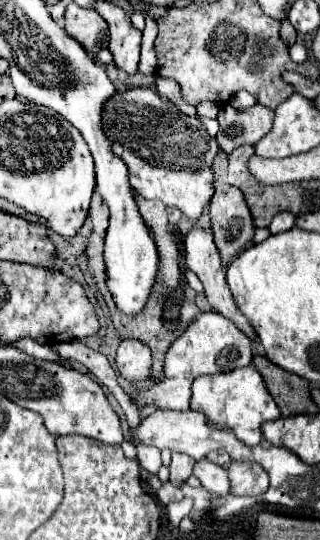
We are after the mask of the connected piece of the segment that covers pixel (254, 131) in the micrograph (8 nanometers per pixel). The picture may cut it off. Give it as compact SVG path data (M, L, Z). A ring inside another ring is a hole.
M226 104L218 114L220 132L216 140L220 148L230 154L242 144L256 144L264 134L268 134L268 130L272 128L272 120L274 112L260 104L254 104L246 110L234 110L234 106Z

